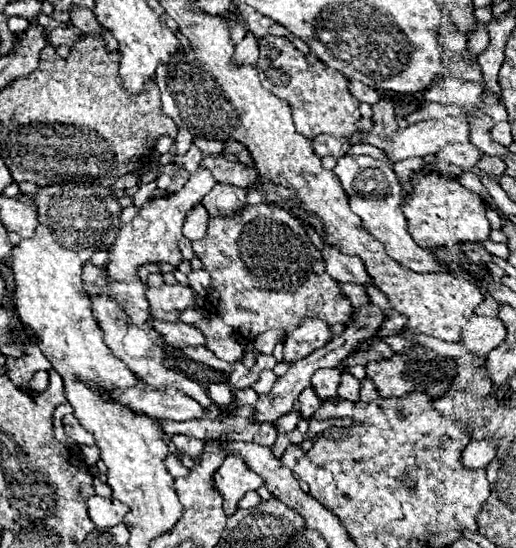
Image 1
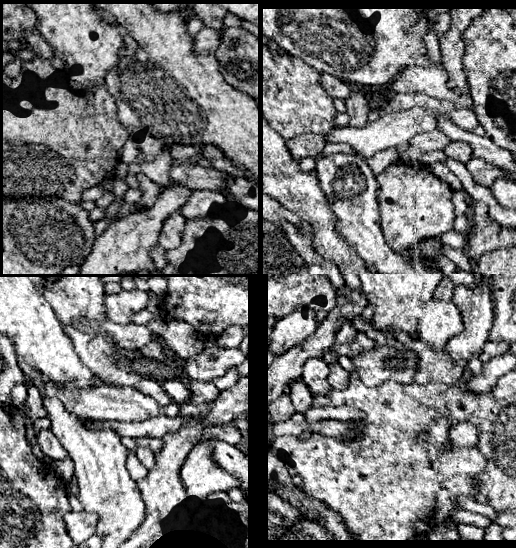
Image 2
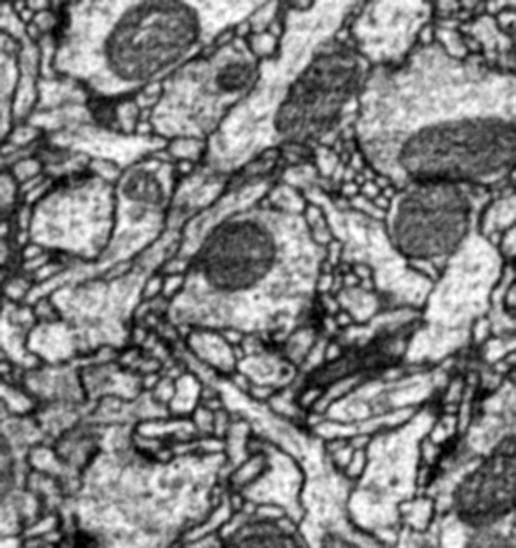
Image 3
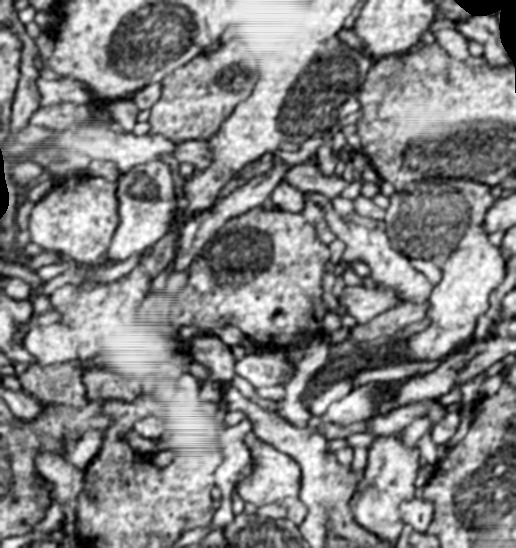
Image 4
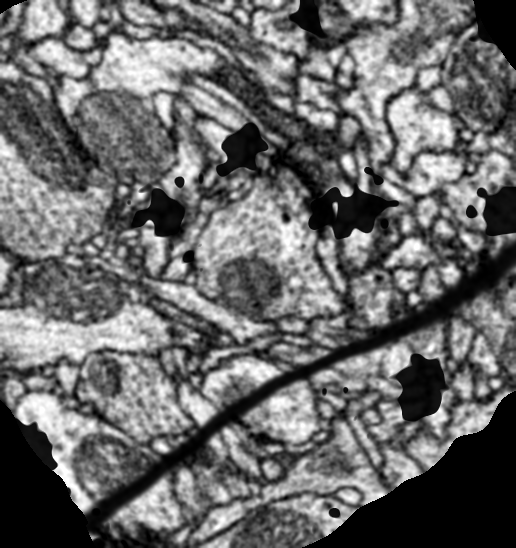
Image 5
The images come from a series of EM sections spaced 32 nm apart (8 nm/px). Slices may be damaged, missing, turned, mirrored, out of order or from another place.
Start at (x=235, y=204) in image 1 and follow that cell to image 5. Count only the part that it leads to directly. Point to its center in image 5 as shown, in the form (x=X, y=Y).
(x=177, y=269)

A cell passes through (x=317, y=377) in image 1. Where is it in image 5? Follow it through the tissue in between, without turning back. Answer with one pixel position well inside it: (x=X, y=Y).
(x=412, y=250)

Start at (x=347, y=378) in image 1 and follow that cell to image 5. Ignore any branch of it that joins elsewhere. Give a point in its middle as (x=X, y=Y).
(x=406, y=279)

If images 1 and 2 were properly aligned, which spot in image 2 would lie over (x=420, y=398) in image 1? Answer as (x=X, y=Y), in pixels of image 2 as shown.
(x=396, y=385)

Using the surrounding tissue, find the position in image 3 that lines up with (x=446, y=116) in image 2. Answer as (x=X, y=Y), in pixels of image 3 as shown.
(x=36, y=130)

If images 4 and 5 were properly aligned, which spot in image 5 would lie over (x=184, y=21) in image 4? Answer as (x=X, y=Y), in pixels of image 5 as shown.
(x=86, y=454)

